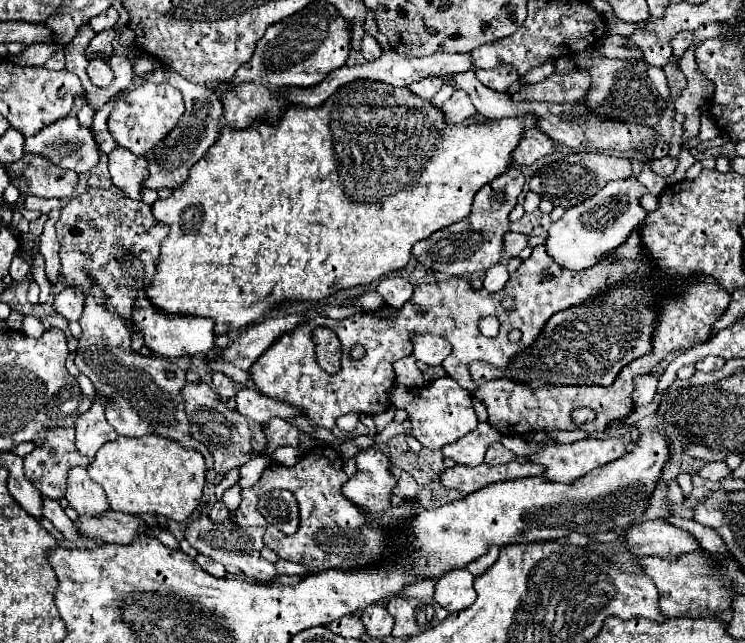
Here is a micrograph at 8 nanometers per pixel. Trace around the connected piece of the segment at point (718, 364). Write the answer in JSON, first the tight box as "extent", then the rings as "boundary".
{"extent":[695,357,725,371],"boundary":[[[705,357],[705,359],[701,359],[701,361],[697,361],[695,363],[695,367],[699,369],[699,371],[717,371],[717,369],[721,369],[725,365],[725,359],[717,359],[717,357]]]}

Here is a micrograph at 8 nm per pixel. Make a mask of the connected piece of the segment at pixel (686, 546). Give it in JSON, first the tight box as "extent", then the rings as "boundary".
{"extent":[625,521,699,559],"boundary":[[[645,521],[633,527],[627,527],[625,541],[629,551],[635,557],[657,555],[661,559],[675,559],[685,553],[693,553],[699,549],[697,541],[691,535],[677,527],[669,527],[665,521]]]}

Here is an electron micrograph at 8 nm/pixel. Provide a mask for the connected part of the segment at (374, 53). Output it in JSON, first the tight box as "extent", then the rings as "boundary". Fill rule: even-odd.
{"extent":[361,35,381,61],"boundary":[[[365,35],[365,39],[361,41],[361,55],[367,59],[367,61],[375,61],[375,59],[379,59],[381,57],[381,47],[379,47],[379,43],[373,39],[373,37],[369,37],[369,35]]]}

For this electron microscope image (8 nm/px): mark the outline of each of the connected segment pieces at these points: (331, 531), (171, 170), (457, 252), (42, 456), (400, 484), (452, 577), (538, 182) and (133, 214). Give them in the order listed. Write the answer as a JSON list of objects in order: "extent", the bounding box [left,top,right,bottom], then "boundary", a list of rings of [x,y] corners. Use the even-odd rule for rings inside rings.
[{"extent":[237,445,415,573],"boundary":[[[317,445],[317,447],[309,449],[303,457],[299,457],[297,465],[293,465],[293,467],[285,467],[285,465],[279,465],[279,463],[269,465],[263,471],[261,479],[257,481],[257,485],[253,485],[249,489],[243,489],[243,493],[241,493],[243,501],[241,501],[241,507],[237,509],[237,523],[241,527],[263,525],[267,529],[267,533],[265,533],[265,546],[273,549],[281,559],[295,561],[295,563],[311,567],[311,573],[317,573],[321,569],[333,569],[333,567],[335,569],[337,567],[339,569],[353,569],[353,567],[363,567],[363,565],[375,563],[375,561],[379,561],[387,553],[387,527],[393,527],[397,521],[403,521],[403,519],[411,517],[415,513],[415,505],[413,505],[413,501],[407,501],[405,507],[391,507],[389,513],[385,513],[377,521],[377,525],[371,525],[371,521],[367,517],[363,517],[363,511],[357,509],[351,501],[347,501],[341,495],[341,487],[343,487],[343,483],[347,479],[349,477],[343,471],[343,459],[337,455],[337,451],[333,447],[327,447],[327,445]],[[275,489],[287,489],[297,499],[301,523],[299,523],[297,533],[293,533],[293,535],[285,535],[282,531],[275,531],[275,527],[271,523],[265,523],[265,517],[259,517],[259,497],[261,497],[261,493],[275,491]]]},{"extent":[133,67,225,189],"boundary":[[[167,67],[156,70],[150,78],[145,80],[134,76],[133,82],[136,87],[143,82],[169,83],[169,85],[177,87],[183,93],[187,111],[183,113],[183,117],[179,119],[175,129],[159,145],[155,145],[151,151],[147,151],[145,157],[147,157],[147,163],[149,163],[149,177],[141,181],[141,185],[149,187],[149,189],[161,189],[161,187],[173,189],[173,187],[181,185],[187,179],[191,165],[195,165],[203,157],[203,153],[217,141],[217,137],[221,133],[219,131],[221,129],[221,119],[223,119],[223,113],[225,113],[225,107],[221,103],[221,95],[217,95],[209,87],[199,87],[197,83],[189,83],[185,77],[177,75],[177,71],[170,71]]]},{"extent":[413,167,523,277],"boundary":[[[509,167],[503,175],[487,183],[479,189],[473,201],[473,209],[469,217],[461,219],[459,223],[453,223],[431,237],[417,241],[413,245],[413,255],[419,263],[429,267],[431,271],[439,271],[451,277],[469,277],[479,271],[487,271],[489,267],[497,265],[501,261],[501,247],[503,247],[503,233],[509,231],[509,213],[513,211],[519,193],[523,191],[523,175],[519,169]]]},{"extent":[23,427,93,499],"boundary":[[[59,427],[49,429],[49,441],[45,441],[41,447],[37,447],[33,453],[23,457],[25,461],[25,477],[47,497],[61,499],[65,495],[65,483],[67,483],[67,471],[75,465],[89,465],[93,459],[79,455],[75,449],[75,429],[73,427]]]},{"extent":[391,467,417,499],"boundary":[[[391,467],[391,475],[397,479],[397,485],[395,485],[395,495],[403,497],[403,499],[415,499],[417,495],[417,483],[413,483],[411,475],[401,471],[399,467]]]},{"extent":[435,569,475,613],"boundary":[[[467,569],[461,571],[449,571],[449,575],[443,575],[437,581],[435,589],[435,601],[445,607],[449,613],[467,609],[475,601],[475,589],[473,589],[473,575]]]},{"extent":[529,153,631,209],"boundary":[[[573,153],[573,155],[565,155],[559,161],[547,163],[541,169],[537,169],[537,173],[529,181],[529,189],[535,191],[539,197],[549,199],[553,205],[561,205],[561,207],[569,209],[569,207],[593,197],[609,181],[627,179],[627,177],[631,177],[629,159],[597,155],[597,153]],[[539,189],[541,189],[541,193],[539,193]]]},{"extent":[57,189,169,351],"boundary":[[[91,189],[73,197],[63,209],[57,221],[61,277],[67,287],[77,287],[87,295],[89,287],[101,287],[105,295],[105,309],[117,313],[131,329],[131,347],[139,351],[143,347],[141,331],[129,323],[137,291],[145,291],[153,273],[157,273],[157,259],[163,239],[169,227],[153,219],[151,207],[143,201],[135,201],[127,195],[119,195],[111,189]]]}]

